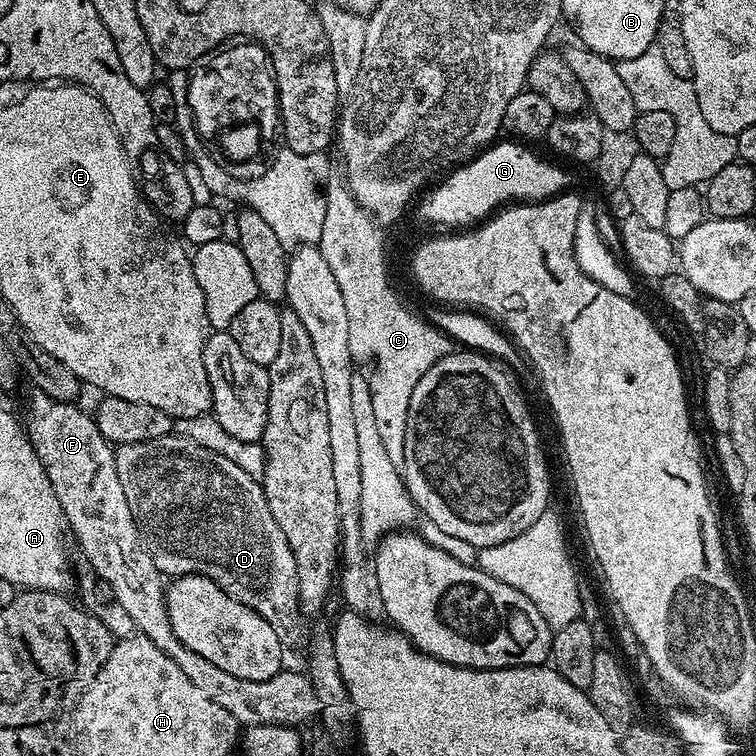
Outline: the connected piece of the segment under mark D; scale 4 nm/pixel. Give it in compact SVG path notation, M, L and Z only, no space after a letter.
M169 434L153 440L122 444L115 449L115 453L118 479L122 481L122 491L126 493L126 503L130 505L130 514L134 514L134 522L138 526L138 534L142 538L144 548L150 554L150 558L154 558L154 566L158 566L158 570L168 578L208 576L218 586L222 586L222 590L226 590L226 594L230 594L230 598L242 602L242 606L246 606L250 611L266 618L266 622L270 622L270 626L274 626L274 634L278 634L278 638L283 644L292 646L300 639L301 643L305 639L306 628L304 632L303 618L305 619L305 617L302 615L300 606L298 572L294 566L294 554L290 550L290 542L286 542L286 534L282 534L278 522L274 522L274 514L270 514L270 506L266 502L263 483L257 477L246 474L246 470L242 470L242 466L234 466L234 462L230 458L226 458L222 454L214 454L214 450L206 450L206 446L198 446L190 438L179 434Z

